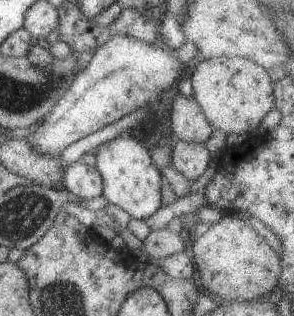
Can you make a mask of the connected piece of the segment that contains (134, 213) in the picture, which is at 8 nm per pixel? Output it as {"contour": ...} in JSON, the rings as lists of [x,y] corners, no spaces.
{"contour":[[[129,131],[121,133],[104,143],[99,144],[93,151],[95,168],[102,178],[102,196],[109,204],[118,206],[129,214],[129,218],[145,221],[161,204],[161,173],[153,166],[149,151],[141,140],[136,140]]]}

